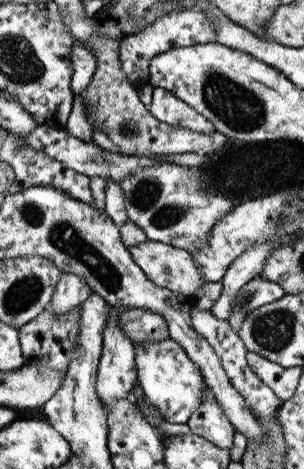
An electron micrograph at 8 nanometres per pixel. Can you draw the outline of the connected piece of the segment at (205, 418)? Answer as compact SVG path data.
M207 384L203 390L201 403L190 415L187 425L191 433L231 453L234 444L234 428L216 395Z

